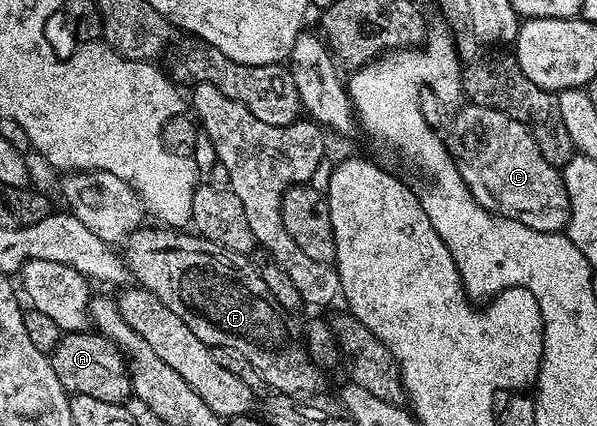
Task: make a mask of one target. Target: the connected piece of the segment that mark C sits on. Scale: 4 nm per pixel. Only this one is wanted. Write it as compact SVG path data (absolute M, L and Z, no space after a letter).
M474 103L465 106L456 112L459 113L453 118L444 141L452 164L461 174L473 198L485 210L514 219L533 231L559 233L567 225L570 215L568 196L559 169L544 159L530 130L515 118L506 116L504 110L484 108Z

